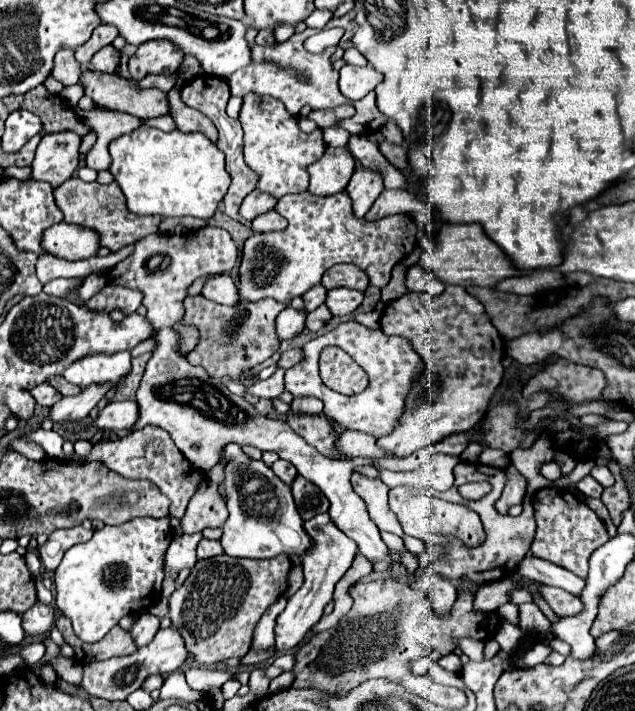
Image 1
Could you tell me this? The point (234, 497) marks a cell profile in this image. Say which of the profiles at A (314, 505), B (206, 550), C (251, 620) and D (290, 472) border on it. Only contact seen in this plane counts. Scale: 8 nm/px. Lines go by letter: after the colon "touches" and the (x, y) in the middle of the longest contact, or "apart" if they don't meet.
A: touches (295, 504)
B: touches (221, 546)
C: touches (256, 558)
D: touches (278, 477)

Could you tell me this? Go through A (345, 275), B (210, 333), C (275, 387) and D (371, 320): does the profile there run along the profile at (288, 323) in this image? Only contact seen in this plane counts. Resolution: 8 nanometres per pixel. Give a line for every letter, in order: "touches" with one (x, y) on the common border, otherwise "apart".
A: apart
B: touches (275, 323)
C: apart
D: apart

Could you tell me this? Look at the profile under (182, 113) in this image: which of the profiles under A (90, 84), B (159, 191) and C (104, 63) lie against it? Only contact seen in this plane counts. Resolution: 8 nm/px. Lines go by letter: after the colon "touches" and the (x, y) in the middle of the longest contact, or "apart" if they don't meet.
A: touches (169, 103)
B: touches (193, 132)
C: apart

